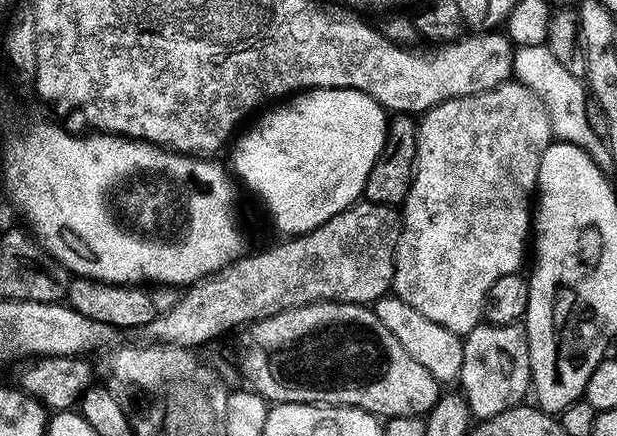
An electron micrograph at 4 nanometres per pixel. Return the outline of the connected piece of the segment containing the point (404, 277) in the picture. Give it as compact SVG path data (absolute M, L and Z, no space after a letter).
M508 80L502 86L496 86L495 89L487 90L484 94L472 94L466 98L447 98L422 115L415 127L415 161L411 185L407 187L407 195L401 203L403 218L401 214L401 229L398 231L398 241L395 243L395 271L391 282L394 297L409 304L409 308L419 312L421 316L441 324L449 332L460 336L466 336L475 326L480 325L489 288L493 288L493 284L497 284L501 276L516 273L523 262L523 253L526 250L528 253L529 231L533 226L531 209L539 180L539 165L545 148L551 145L552 141L551 125L543 107L539 105L538 98L517 80Z

